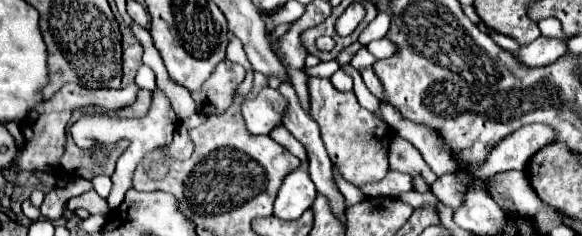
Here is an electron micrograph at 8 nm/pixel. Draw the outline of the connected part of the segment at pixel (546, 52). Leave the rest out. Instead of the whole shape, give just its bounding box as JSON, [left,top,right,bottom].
[490,32,566,68]

